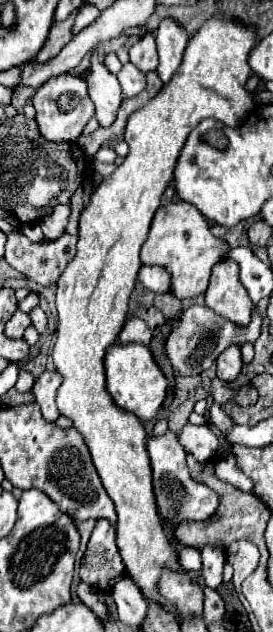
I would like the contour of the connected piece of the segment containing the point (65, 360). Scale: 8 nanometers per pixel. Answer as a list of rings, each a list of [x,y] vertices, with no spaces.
[[[213,16],[203,24],[203,28],[189,40],[183,62],[179,70],[173,74],[173,78],[159,90],[159,94],[149,100],[143,108],[135,110],[125,126],[125,142],[129,144],[129,154],[117,170],[105,178],[97,190],[91,194],[91,202],[83,208],[79,218],[79,242],[77,242],[77,254],[61,274],[57,282],[57,312],[59,312],[59,328],[57,328],[57,342],[53,348],[53,360],[57,370],[63,374],[63,386],[57,392],[57,406],[61,410],[61,416],[67,416],[73,420],[75,428],[83,434],[95,468],[99,470],[101,482],[107,490],[107,494],[113,498],[115,510],[117,510],[117,548],[121,552],[121,558],[125,562],[127,574],[133,578],[133,582],[139,586],[143,596],[157,606],[161,606],[165,612],[175,612],[175,604],[167,602],[159,594],[159,578],[161,572],[173,570],[183,572],[179,564],[179,552],[175,546],[175,540],[165,532],[163,520],[157,512],[157,502],[153,494],[153,472],[151,472],[151,460],[147,454],[147,433],[141,420],[135,414],[129,414],[115,406],[111,400],[107,388],[105,388],[105,350],[117,340],[125,316],[127,316],[127,300],[129,294],[135,288],[137,282],[137,270],[141,268],[139,250],[143,242],[147,240],[149,226],[153,220],[155,210],[161,204],[161,196],[169,182],[173,180],[175,170],[175,156],[183,148],[183,142],[187,140],[187,134],[205,118],[221,120],[227,126],[239,126],[247,112],[253,108],[253,98],[245,90],[245,82],[251,74],[251,68],[247,64],[249,52],[255,46],[255,30],[249,26],[243,26],[235,20],[223,20],[219,16]]]

